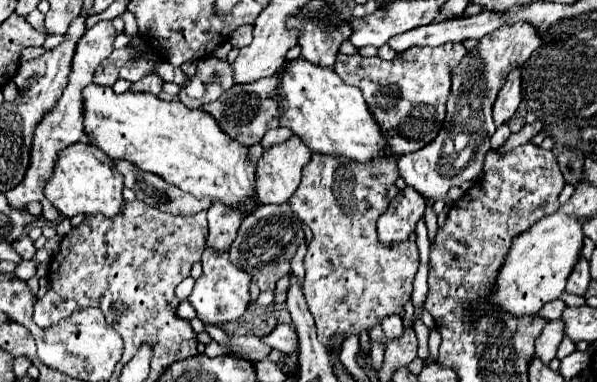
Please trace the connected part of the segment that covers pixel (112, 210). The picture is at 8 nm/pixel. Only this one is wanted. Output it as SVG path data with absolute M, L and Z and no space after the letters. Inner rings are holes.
M75 143L59 157L51 181L45 187L45 197L65 217L73 215L105 215L115 217L123 211L123 175L113 169L113 163L91 143Z

